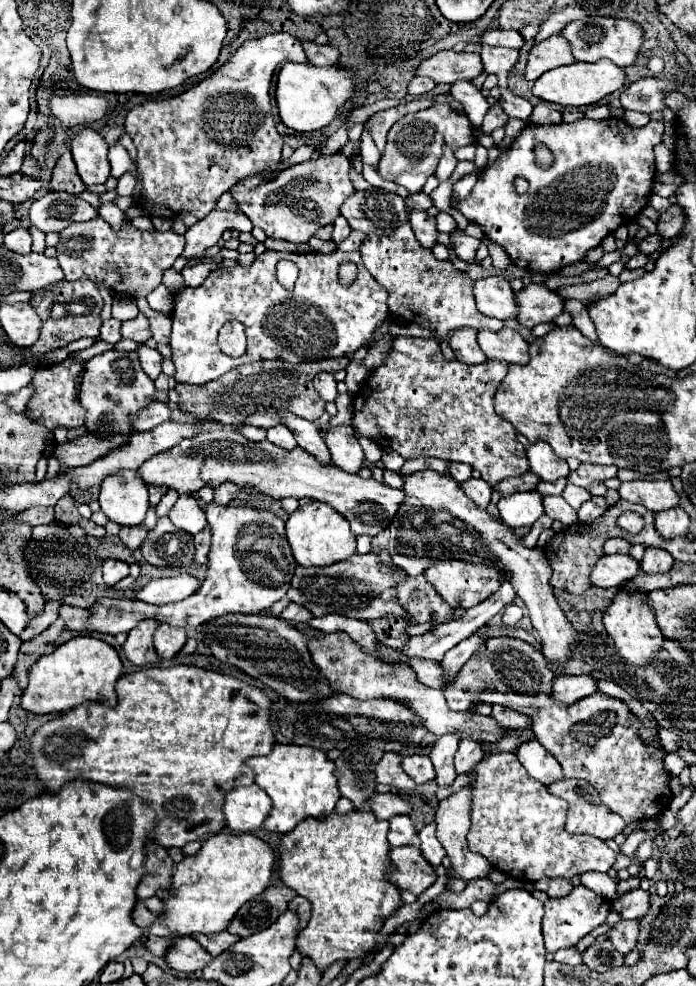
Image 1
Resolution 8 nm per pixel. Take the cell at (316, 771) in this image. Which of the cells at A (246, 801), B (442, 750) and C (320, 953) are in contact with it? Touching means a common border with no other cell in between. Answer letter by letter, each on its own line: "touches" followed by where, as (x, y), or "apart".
A: touches (268, 797)
B: apart
C: touches (306, 818)

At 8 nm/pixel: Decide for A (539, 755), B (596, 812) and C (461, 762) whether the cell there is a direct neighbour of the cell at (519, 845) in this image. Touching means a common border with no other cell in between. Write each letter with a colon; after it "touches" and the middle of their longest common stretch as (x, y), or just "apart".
A: touches (526, 771)
B: touches (566, 814)
C: touches (472, 768)

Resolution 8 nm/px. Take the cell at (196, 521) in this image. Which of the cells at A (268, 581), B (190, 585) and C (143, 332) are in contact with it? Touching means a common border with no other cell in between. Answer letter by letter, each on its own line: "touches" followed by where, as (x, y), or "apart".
A: touches (205, 515)
B: apart
C: apart

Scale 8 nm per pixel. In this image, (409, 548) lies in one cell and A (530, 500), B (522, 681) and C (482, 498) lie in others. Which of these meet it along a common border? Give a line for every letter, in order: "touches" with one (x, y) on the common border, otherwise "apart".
A: touches (506, 524)
B: touches (545, 659)
C: touches (470, 497)

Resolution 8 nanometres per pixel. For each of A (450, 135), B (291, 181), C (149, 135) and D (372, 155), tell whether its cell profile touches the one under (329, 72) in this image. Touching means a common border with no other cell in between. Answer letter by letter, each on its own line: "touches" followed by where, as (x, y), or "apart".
A: apart
B: apart
C: touches (292, 61)
D: apart

